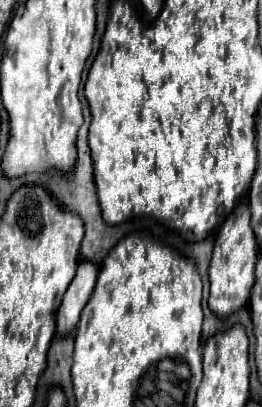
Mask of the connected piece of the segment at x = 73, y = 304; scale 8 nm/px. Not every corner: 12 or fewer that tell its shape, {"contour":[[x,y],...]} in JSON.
{"contour":[[80,261],[56,315],[56,331],[76,329],[92,295],[98,267]]}

